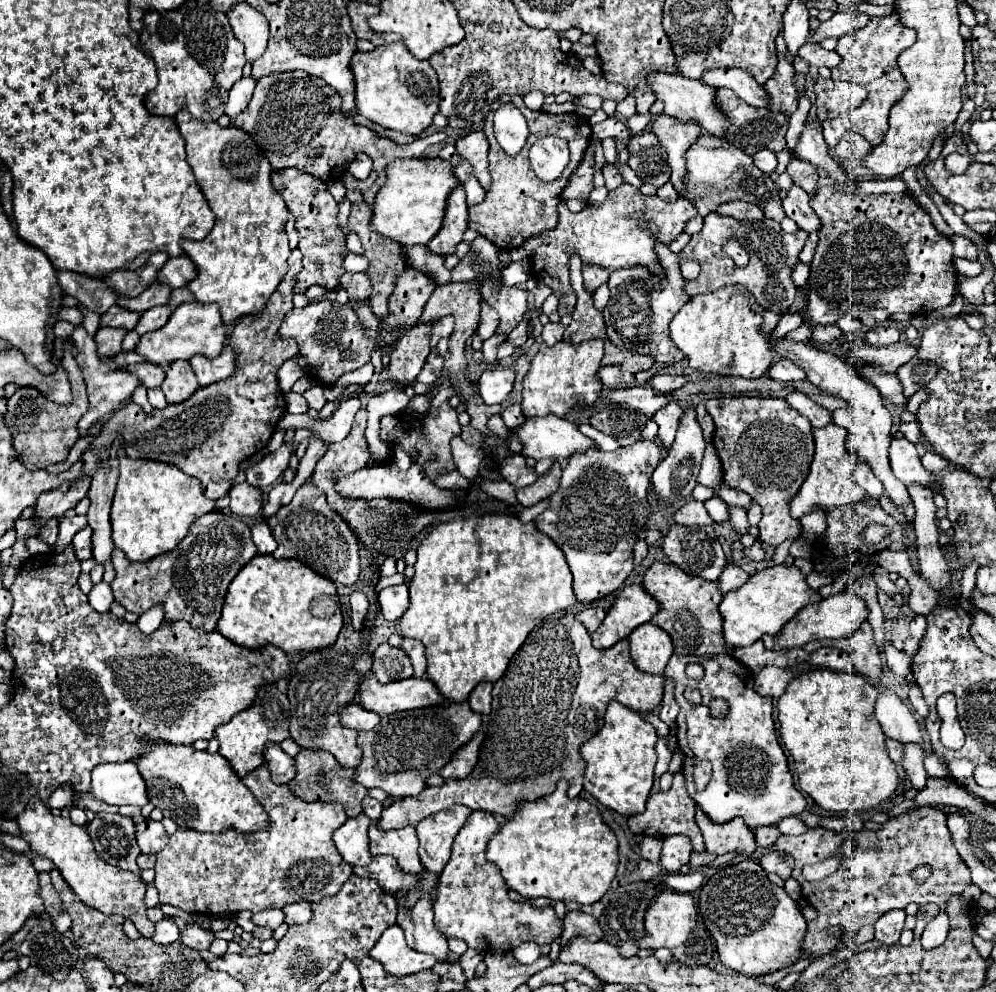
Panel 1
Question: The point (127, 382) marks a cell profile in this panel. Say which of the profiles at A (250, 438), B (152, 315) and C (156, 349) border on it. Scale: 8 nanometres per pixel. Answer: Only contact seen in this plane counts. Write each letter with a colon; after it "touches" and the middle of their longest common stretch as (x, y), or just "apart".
A: touches (117, 408)
B: apart
C: apart

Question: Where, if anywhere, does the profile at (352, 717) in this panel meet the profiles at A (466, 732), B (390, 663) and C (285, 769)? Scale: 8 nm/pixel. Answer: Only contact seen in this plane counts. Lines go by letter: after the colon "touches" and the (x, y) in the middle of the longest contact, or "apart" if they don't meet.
A: touches (373, 728)
B: apart
C: apart

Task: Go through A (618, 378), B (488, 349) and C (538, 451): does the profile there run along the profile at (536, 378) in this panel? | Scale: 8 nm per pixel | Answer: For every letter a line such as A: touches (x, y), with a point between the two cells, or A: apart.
A: touches (599, 378)
B: apart
C: touches (545, 415)

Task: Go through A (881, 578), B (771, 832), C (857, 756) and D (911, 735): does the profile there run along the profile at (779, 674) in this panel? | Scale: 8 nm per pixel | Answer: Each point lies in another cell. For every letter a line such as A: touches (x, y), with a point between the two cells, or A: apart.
A: apart
B: apart
C: touches (786, 687)
D: apart

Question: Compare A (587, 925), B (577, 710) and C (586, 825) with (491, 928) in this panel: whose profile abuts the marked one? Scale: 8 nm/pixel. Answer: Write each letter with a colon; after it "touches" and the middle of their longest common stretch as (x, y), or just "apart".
A: touches (562, 927)
B: touches (490, 812)
C: touches (495, 862)

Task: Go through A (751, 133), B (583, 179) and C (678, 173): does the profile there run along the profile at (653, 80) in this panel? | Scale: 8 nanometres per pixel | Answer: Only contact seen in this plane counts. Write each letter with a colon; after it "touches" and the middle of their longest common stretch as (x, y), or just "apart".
A: touches (721, 113)
B: apart
C: touches (684, 120)

